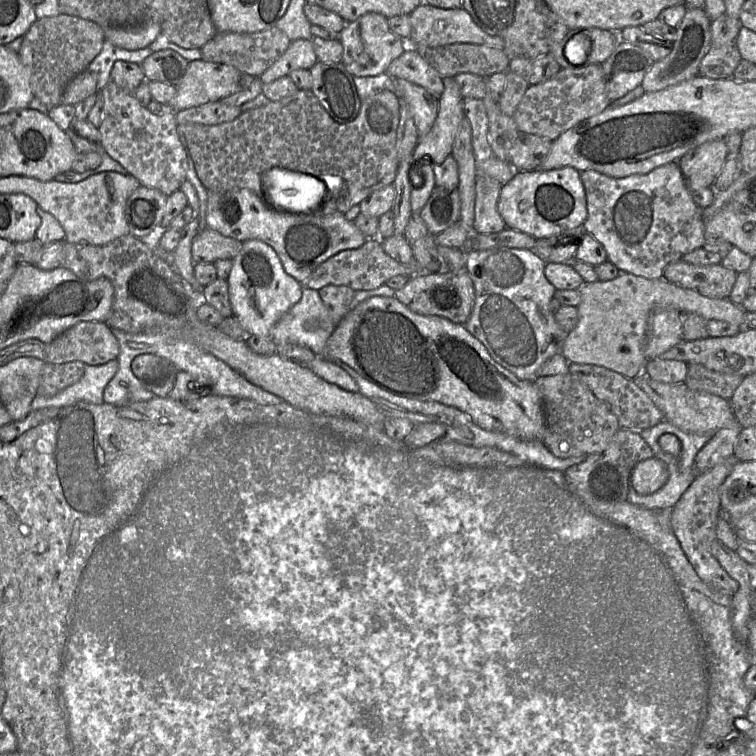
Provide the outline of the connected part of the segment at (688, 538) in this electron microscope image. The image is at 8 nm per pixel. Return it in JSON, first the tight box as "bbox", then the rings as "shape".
{"bbox":[671,457,739,596],"shape":[[[729,457],[709,472],[698,475],[675,504],[671,517],[673,531],[698,576],[714,593],[729,596],[733,596],[738,591],[739,583],[721,566],[713,553],[713,544],[718,543],[726,548],[717,537],[718,516],[720,515],[719,488],[737,462],[735,458]]]}

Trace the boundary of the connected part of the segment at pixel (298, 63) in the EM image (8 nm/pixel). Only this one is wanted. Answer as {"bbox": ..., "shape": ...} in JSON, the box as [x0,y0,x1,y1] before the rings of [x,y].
{"bbox":[260,39,318,84],"shape":[[[297,39],[290,43],[284,54],[260,77],[263,84],[271,83],[292,71],[310,69],[318,62],[311,40]]]}

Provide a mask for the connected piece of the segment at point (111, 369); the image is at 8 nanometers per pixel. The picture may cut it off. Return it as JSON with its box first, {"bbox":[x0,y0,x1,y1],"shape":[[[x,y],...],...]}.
{"bbox":[31,359,118,411],"shape":[[[117,359],[98,366],[85,366],[83,377],[58,394],[49,397],[37,394],[31,402],[31,411],[47,407],[68,407],[78,402],[104,404],[103,392],[118,370]]]}

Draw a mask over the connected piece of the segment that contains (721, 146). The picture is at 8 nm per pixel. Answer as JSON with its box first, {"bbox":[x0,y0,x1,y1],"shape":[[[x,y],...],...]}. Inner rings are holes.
{"bbox":[677,139,728,186],"shape":[[[724,139],[703,143],[682,156],[677,164],[687,184],[712,186],[728,158]]]}

